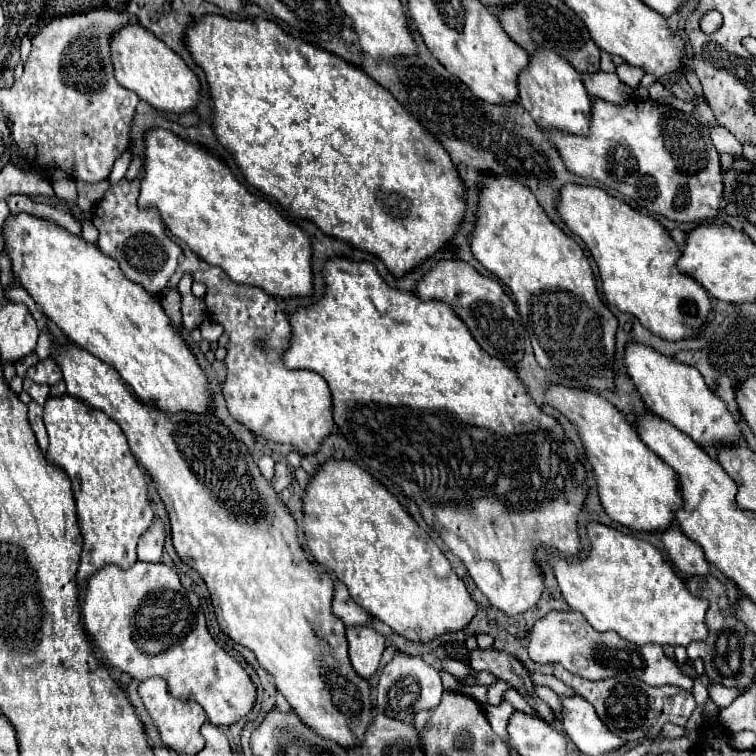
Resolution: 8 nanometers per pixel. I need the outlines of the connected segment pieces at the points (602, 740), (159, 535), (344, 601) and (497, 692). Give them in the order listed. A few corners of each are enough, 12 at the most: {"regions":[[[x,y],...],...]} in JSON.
{"regions":[[[583,697],[563,699],[563,729],[585,755],[627,743]],[[155,517],[139,539],[139,561],[159,563],[165,527]],[[335,583],[331,611],[347,627],[365,625],[369,613]],[[496,680],[488,687],[488,703],[499,705],[502,694],[511,686]]]}

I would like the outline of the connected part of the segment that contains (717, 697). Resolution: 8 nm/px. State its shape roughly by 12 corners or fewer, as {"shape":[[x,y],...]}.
{"shape":[[715,683],[709,687],[713,703],[719,709],[731,705],[739,689]]}

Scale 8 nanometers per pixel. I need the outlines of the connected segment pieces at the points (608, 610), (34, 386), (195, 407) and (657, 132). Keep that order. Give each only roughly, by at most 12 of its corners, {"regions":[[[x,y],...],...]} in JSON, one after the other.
{"regions":[[[599,523],[583,563],[549,557],[593,629],[633,645],[709,635],[651,543]],[[25,379],[23,389],[31,399],[45,405],[49,397],[49,385],[31,383]],[[7,217],[13,273],[161,411],[211,415],[161,303],[97,245]],[[593,101],[569,171],[677,223],[719,217],[719,153],[693,117]]]}

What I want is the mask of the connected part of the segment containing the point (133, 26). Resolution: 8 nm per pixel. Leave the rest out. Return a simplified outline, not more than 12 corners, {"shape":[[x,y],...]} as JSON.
{"shape":[[151,31],[111,41],[115,79],[157,111],[195,109],[201,83]]}

